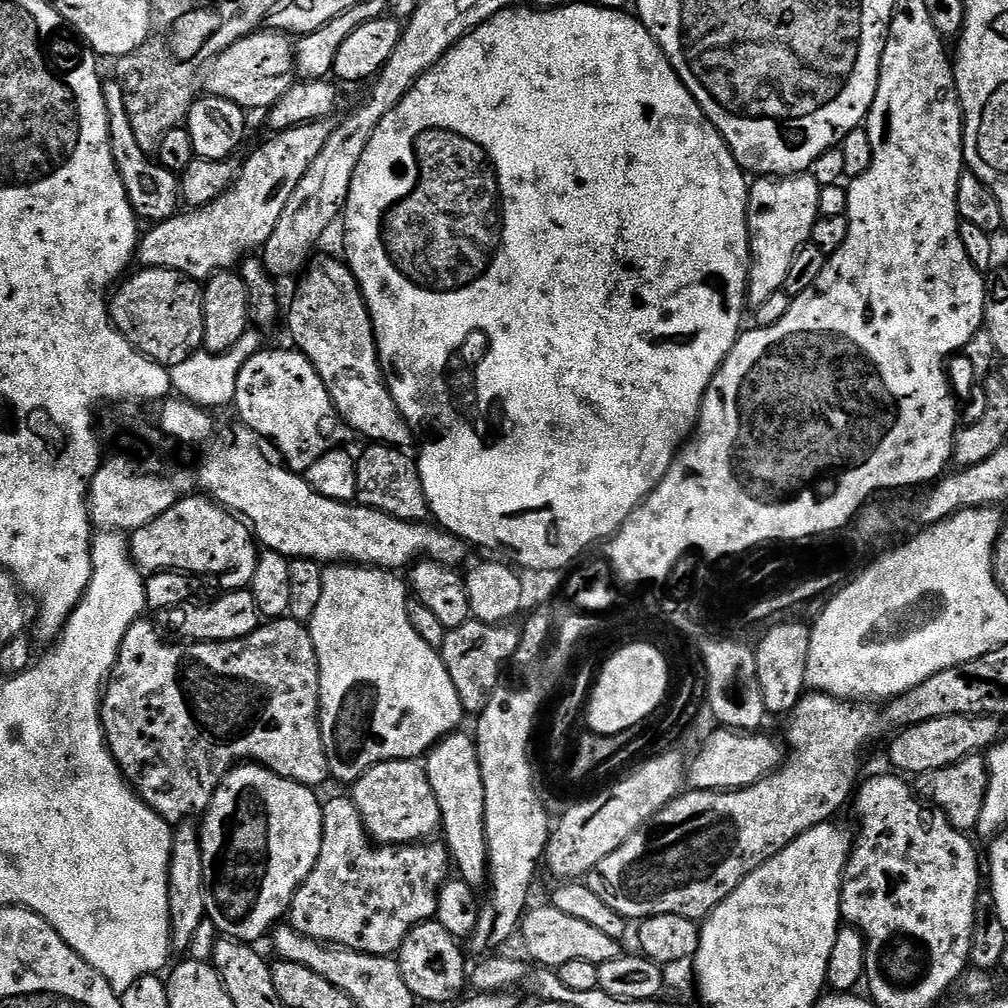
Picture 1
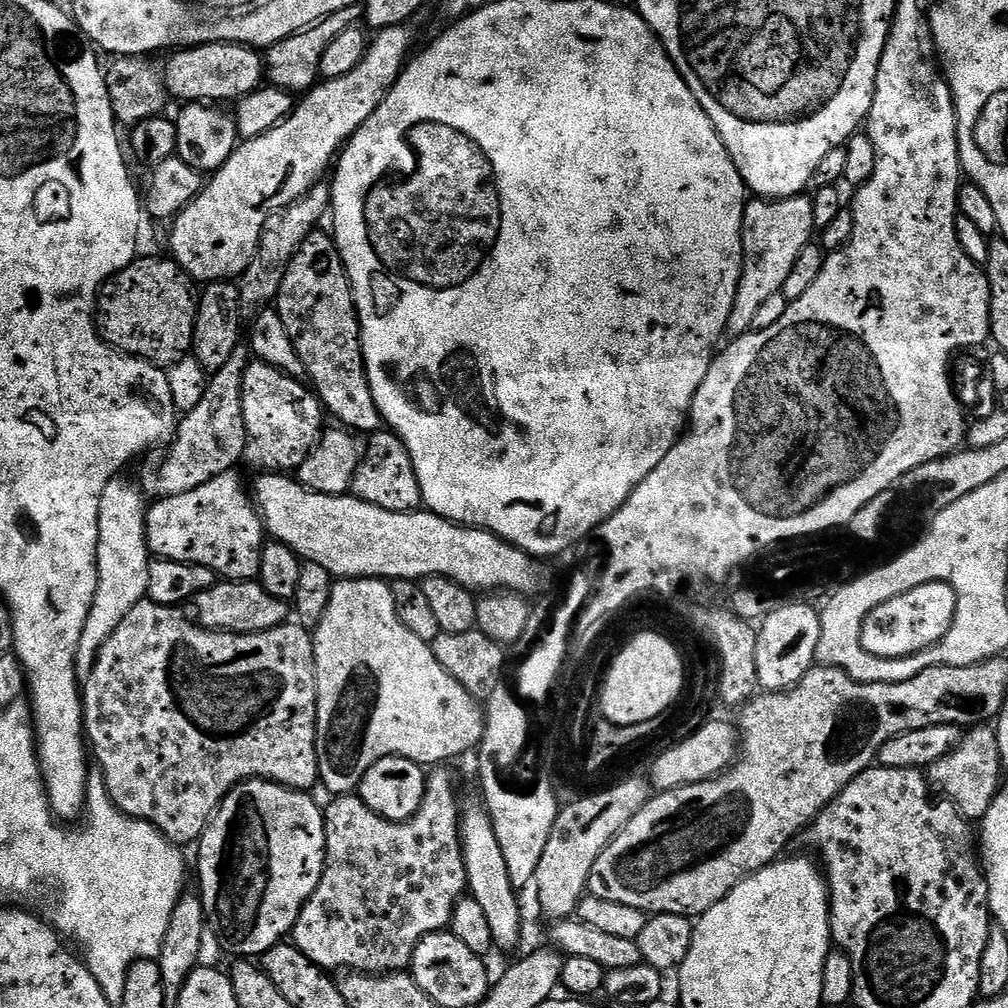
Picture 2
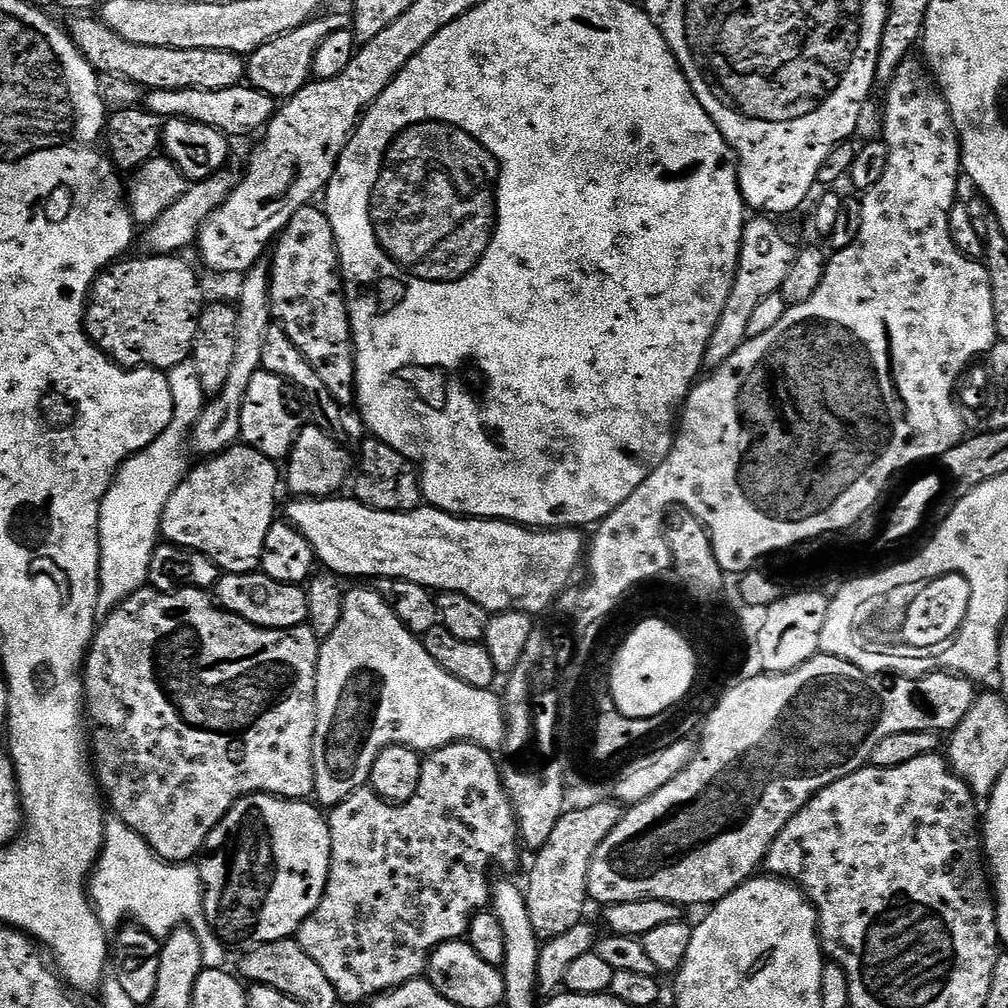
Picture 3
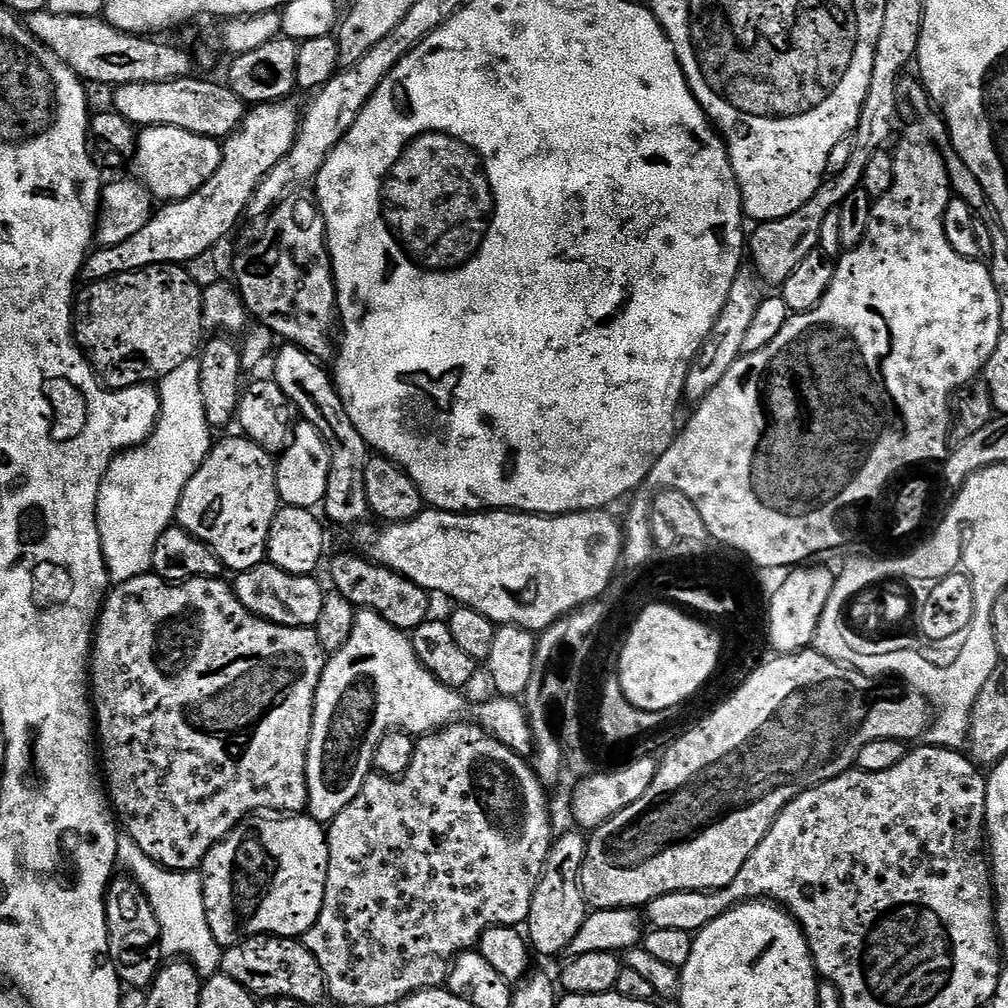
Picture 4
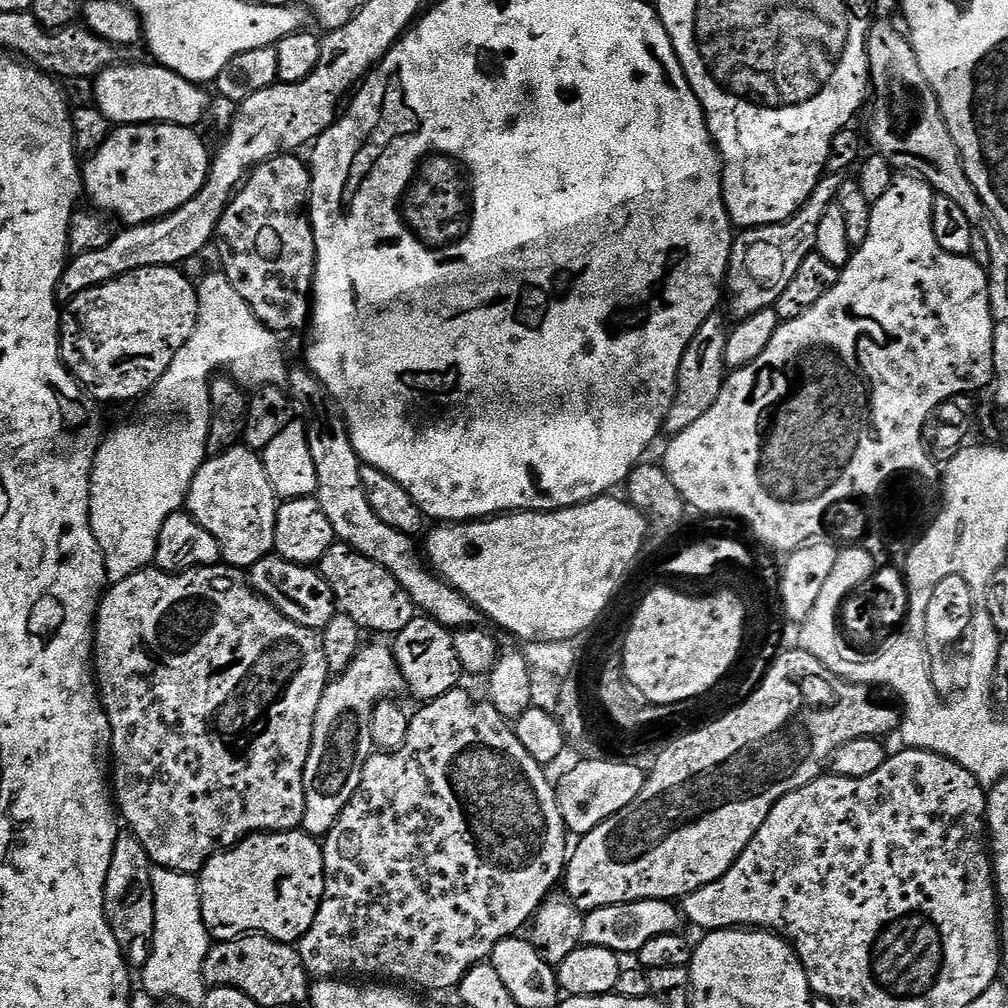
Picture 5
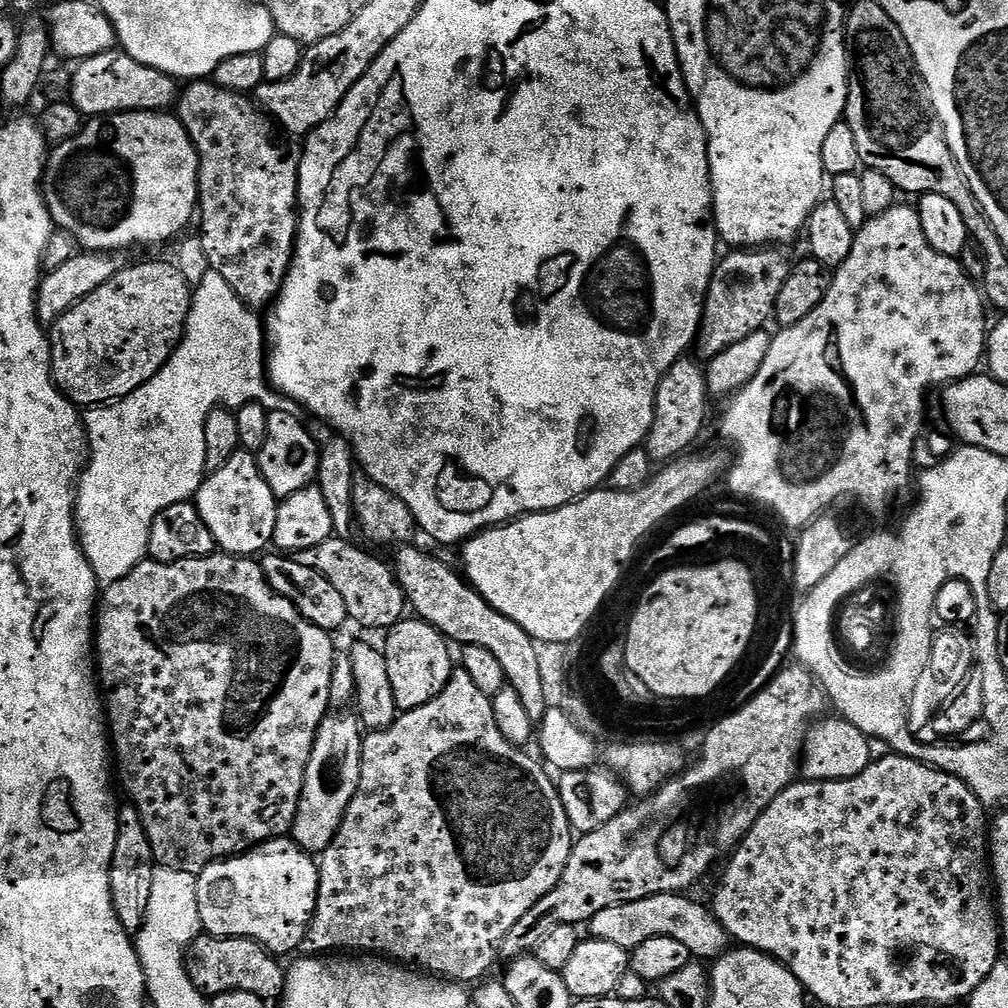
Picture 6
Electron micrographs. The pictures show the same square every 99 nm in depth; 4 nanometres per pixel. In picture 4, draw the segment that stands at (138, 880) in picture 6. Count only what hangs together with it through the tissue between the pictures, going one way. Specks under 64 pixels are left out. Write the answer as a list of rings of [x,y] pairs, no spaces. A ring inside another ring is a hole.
[[[120,874],[108,886],[108,894],[104,898],[106,906],[106,922],[108,923],[108,953],[112,959],[114,970],[118,974],[121,985],[129,989],[147,989],[156,978],[156,973],[162,967],[162,953],[160,950],[160,927],[158,918],[154,914],[154,906],[150,906],[148,896],[142,886],[131,875]]]

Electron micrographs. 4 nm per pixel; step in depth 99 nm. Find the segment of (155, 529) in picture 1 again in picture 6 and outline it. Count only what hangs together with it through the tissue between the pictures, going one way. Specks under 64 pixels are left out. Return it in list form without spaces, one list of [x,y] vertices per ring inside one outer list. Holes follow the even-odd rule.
[[[239,451],[217,472],[208,472],[194,497],[198,514],[202,514],[202,522],[214,534],[216,547],[221,553],[230,556],[255,557],[255,552],[263,553],[274,538],[274,522],[278,498],[266,486],[266,478],[262,478],[259,459],[253,453]]]

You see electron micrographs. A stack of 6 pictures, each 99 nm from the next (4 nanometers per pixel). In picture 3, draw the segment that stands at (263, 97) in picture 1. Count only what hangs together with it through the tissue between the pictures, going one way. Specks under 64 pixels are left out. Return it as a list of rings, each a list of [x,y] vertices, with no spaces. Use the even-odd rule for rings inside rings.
[[[88,14],[80,20],[70,35],[74,46],[86,58],[86,62],[100,76],[117,76],[140,85],[144,90],[226,90],[246,80],[245,57],[226,50],[174,50],[166,46],[138,46],[126,42],[114,30],[110,30],[99,18]]]

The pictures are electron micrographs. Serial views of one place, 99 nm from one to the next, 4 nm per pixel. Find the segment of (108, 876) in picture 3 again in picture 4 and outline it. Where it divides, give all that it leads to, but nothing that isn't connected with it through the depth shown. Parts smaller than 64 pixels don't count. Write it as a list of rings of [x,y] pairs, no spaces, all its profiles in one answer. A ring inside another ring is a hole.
[[[126,834],[121,835],[120,838],[118,864],[121,869],[127,870],[130,873],[132,879],[139,882],[142,890],[148,896],[150,906],[154,906],[154,914],[158,918],[158,926],[160,927],[161,953],[168,958],[187,958],[201,978],[217,975],[220,972],[222,945],[214,938],[214,934],[210,930],[210,922],[206,918],[203,875],[196,870],[190,872],[172,872],[169,868],[156,864],[150,858],[146,858],[146,854],[142,854],[142,850],[138,850],[138,846]]]

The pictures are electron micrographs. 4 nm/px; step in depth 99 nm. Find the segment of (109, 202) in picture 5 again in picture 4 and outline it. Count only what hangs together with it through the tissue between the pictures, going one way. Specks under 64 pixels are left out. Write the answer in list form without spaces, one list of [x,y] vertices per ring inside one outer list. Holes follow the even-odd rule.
[[[178,126],[145,128],[136,138],[136,155],[130,160],[131,175],[144,184],[148,188],[148,193],[157,201],[181,200],[194,194],[194,190],[201,188],[212,177],[214,170],[218,170],[218,162],[222,162],[221,147],[219,140],[211,140],[209,136],[199,136],[190,130],[182,130]]]

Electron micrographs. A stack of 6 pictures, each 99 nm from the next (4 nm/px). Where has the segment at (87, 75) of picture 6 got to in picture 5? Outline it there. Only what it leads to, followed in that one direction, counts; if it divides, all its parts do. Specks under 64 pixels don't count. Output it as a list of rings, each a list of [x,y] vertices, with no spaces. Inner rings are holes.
[[[121,62],[99,72],[94,78],[94,107],[107,118],[109,125],[177,124],[196,128],[208,112],[208,96],[201,85],[182,78],[174,70],[155,62]]]

